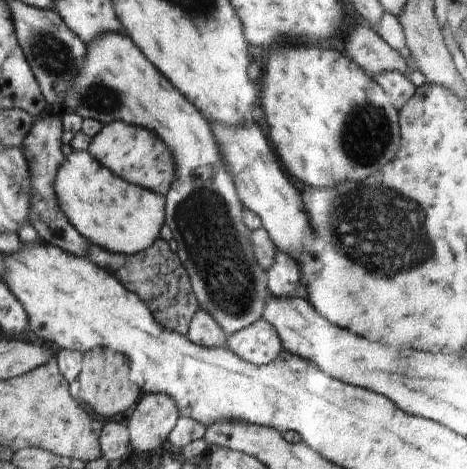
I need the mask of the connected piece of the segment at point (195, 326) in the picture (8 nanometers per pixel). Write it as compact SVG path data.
M200 309L190 320L185 336L192 343L207 348L224 347L228 339L214 318L207 311Z

